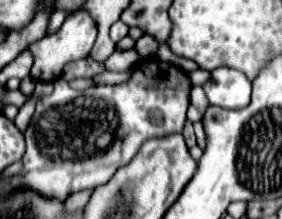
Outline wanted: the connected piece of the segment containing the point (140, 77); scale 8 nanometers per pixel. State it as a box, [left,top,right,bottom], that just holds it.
[23,58,191,198]

